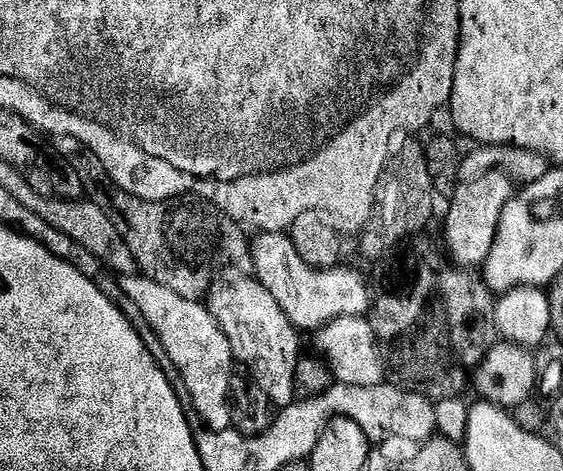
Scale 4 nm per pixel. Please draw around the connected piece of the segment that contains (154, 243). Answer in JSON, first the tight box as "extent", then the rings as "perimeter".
{"extent":[117,192,251,301],"perimeter":[[[119,192],[117,198],[118,219],[125,229],[129,250],[133,250],[133,258],[139,263],[139,272],[153,282],[161,282],[161,286],[173,290],[173,294],[181,294],[181,298],[202,301],[211,291],[211,285],[216,283],[215,272],[222,268],[246,269],[251,263],[251,240],[246,236],[244,225],[238,224],[208,200],[192,195],[175,196],[171,200],[142,200],[128,192]]]}

